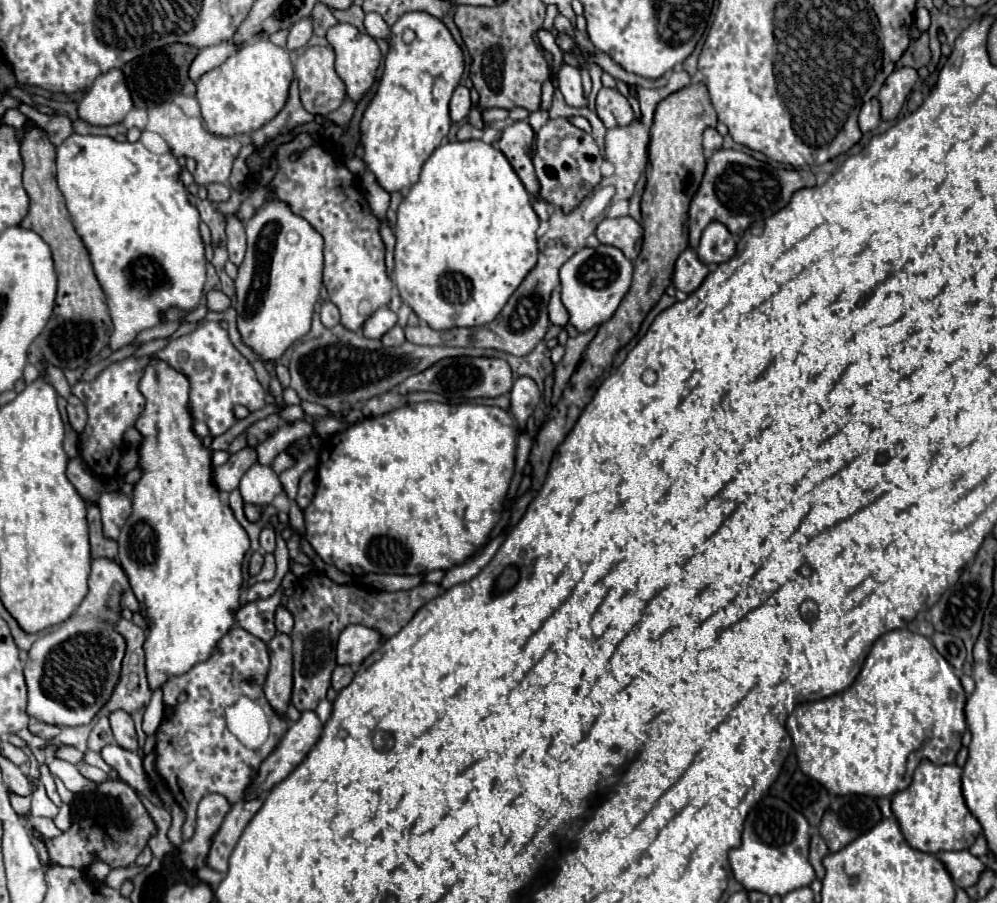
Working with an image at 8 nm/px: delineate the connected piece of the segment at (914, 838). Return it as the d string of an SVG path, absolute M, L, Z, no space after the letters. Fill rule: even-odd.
M924 759L916 767L912 783L892 797L892 813L910 847L932 855L938 851L962 851L969 849L981 834L980 823L972 817L964 801L960 775L962 769L954 763L934 765L928 759Z

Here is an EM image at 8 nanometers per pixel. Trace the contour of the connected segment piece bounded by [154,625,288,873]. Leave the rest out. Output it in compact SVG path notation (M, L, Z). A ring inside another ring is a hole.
M232 627L218 643L212 657L204 663L194 665L188 673L170 679L162 687L166 717L162 719L156 731L156 771L162 781L168 785L174 801L184 809L186 821L182 827L184 839L190 839L196 829L196 811L198 801L208 793L220 793L228 799L230 811L226 813L218 833L214 833L210 851L206 857L206 865L214 871L226 873L228 859L238 843L244 827L250 823L254 813L262 807L262 799L244 799L246 789L252 785L258 775L260 763L274 751L278 741L288 731L288 719L278 717L272 705L264 697L264 681L268 673L268 649L266 643L248 633L242 627ZM238 697L252 697L258 701L262 697L262 709L270 721L270 737L268 741L252 751L238 743L238 739L230 733L224 719L224 707L236 703Z

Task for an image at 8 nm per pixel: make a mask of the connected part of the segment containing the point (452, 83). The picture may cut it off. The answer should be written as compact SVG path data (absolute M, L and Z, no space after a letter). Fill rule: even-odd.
M416 11L402 15L392 25L384 73L360 121L360 143L364 147L362 161L384 191L394 193L410 189L418 181L424 161L448 135L448 103L462 71L462 49L440 19ZM404 29L412 29L416 35L410 45L402 41Z

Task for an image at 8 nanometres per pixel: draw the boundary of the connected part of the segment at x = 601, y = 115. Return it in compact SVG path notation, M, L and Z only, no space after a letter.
M602 87L598 91L596 115L604 123L606 129L628 125L634 119L634 111L628 99L618 89L608 89L608 87Z

